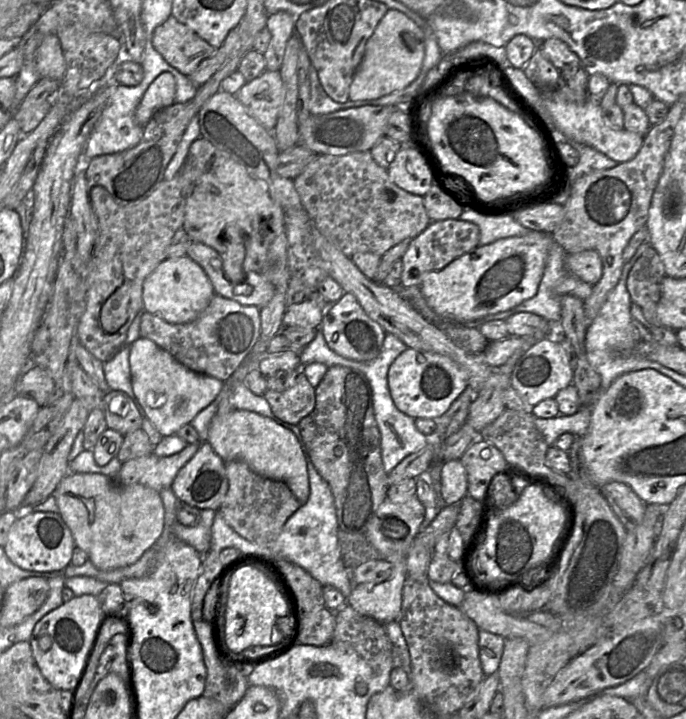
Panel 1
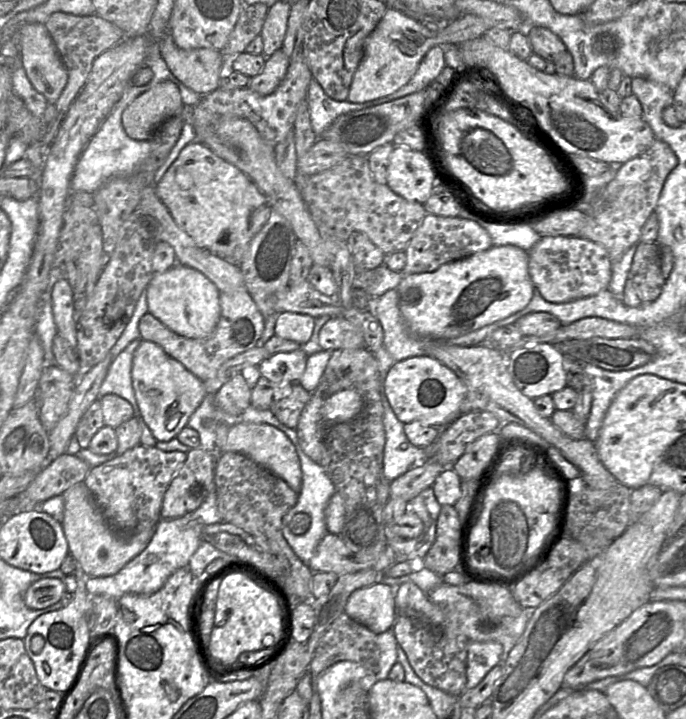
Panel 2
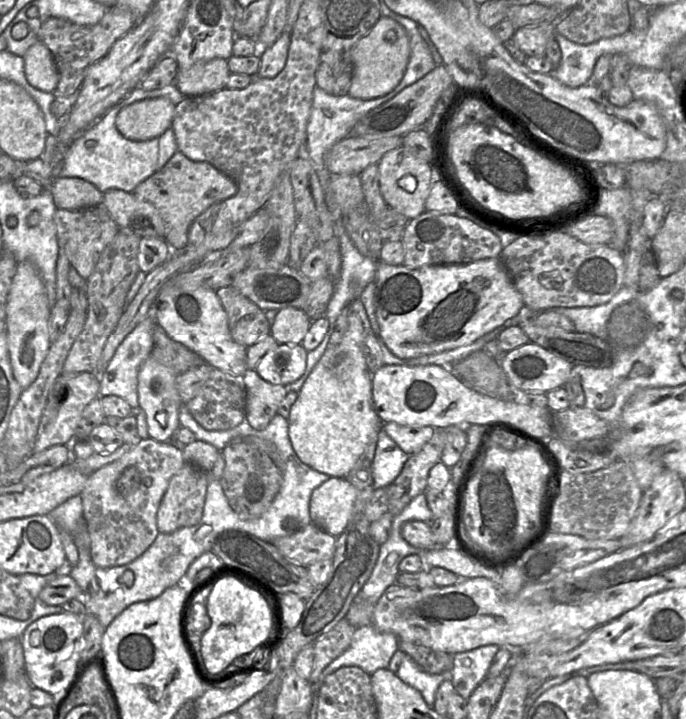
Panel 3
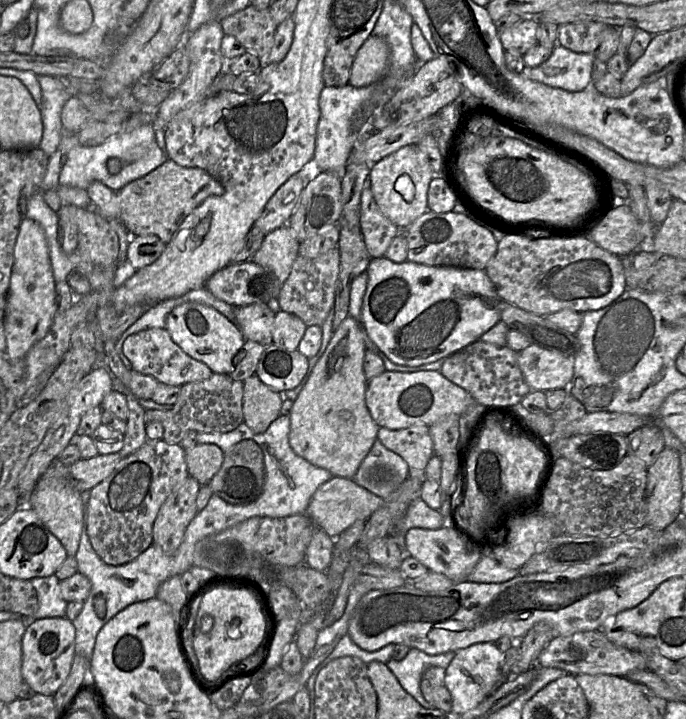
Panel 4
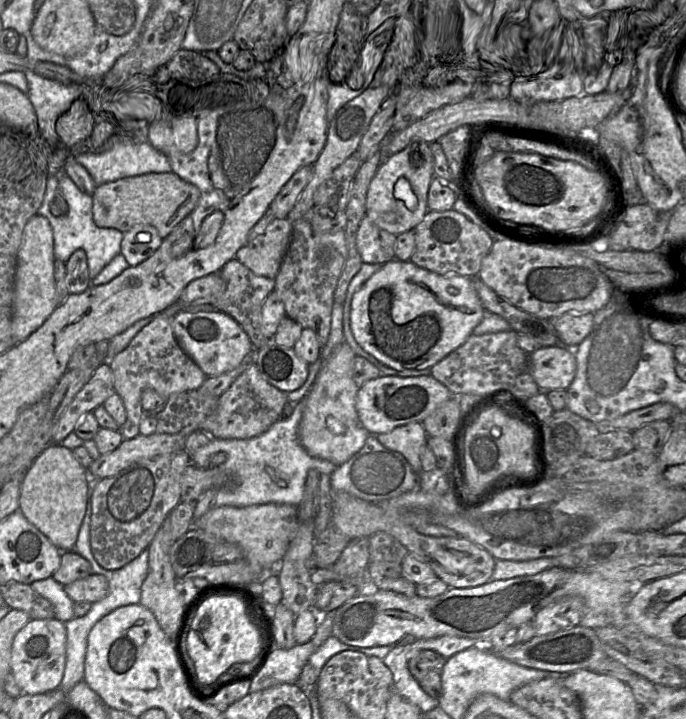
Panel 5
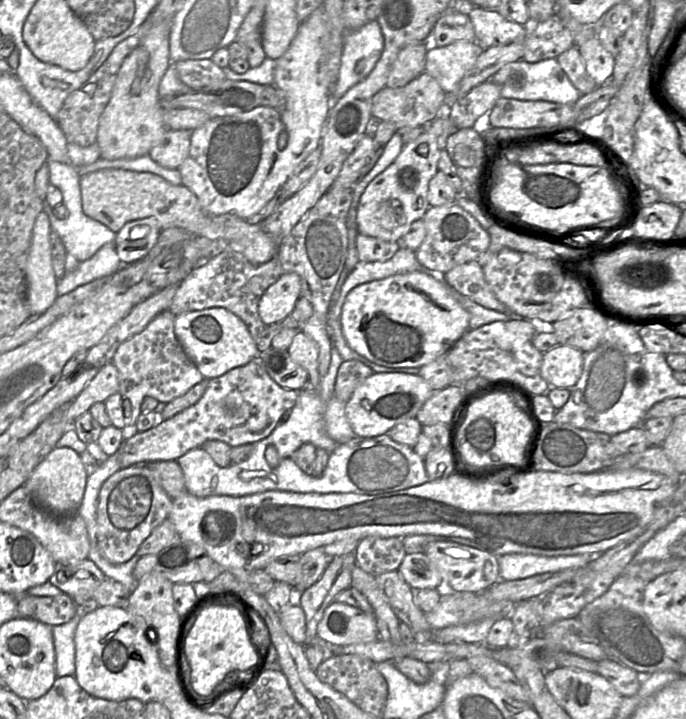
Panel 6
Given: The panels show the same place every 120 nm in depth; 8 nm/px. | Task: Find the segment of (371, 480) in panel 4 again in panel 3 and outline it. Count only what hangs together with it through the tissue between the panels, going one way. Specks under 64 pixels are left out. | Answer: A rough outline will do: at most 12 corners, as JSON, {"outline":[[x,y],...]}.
{"outline":[[381,429],[372,463],[375,489],[390,486],[409,455]]}

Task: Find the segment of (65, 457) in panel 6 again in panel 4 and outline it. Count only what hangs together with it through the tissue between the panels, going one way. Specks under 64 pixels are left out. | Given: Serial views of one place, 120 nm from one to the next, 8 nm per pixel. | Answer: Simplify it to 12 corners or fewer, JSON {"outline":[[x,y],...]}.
{"outline":[[51,463],[28,506],[75,557],[83,525],[81,492],[69,466]]}

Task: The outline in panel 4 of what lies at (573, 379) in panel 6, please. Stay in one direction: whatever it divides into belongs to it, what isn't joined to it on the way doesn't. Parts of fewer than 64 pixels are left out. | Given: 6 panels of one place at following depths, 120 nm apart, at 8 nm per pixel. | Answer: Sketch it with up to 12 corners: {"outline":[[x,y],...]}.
{"outline":[[535,344],[518,352],[532,390],[566,389],[574,358]]}

